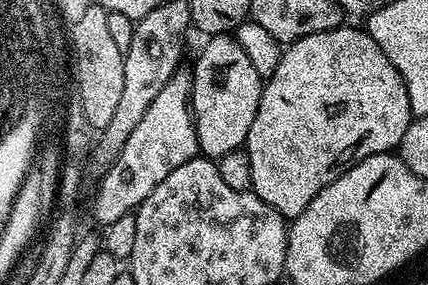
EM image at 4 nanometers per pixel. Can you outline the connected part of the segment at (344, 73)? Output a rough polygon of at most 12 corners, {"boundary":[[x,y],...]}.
{"boundary":[[349,24],[289,43],[244,149],[298,218],[401,147],[408,88]]}

